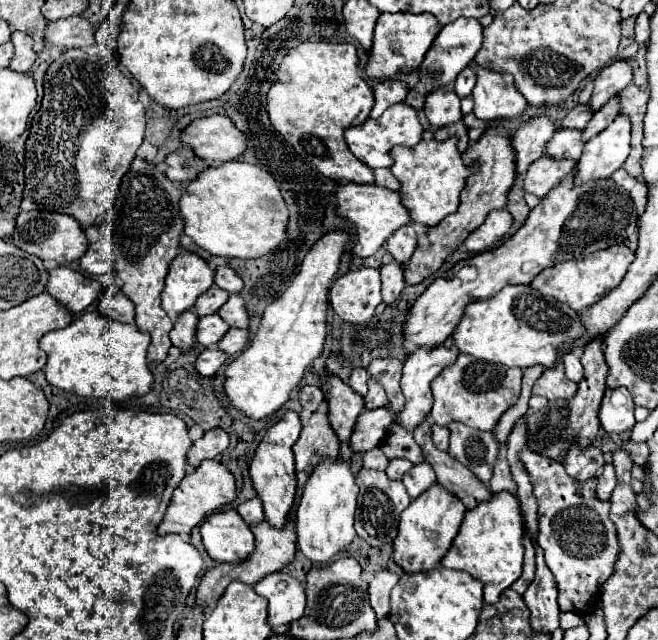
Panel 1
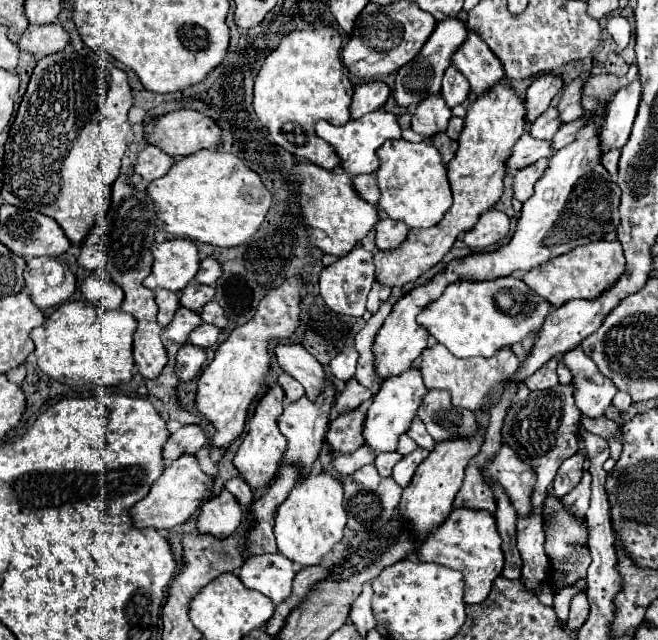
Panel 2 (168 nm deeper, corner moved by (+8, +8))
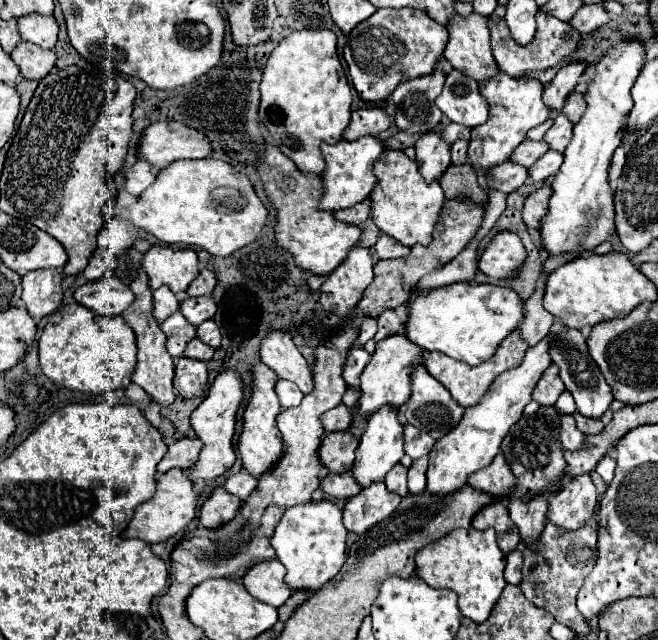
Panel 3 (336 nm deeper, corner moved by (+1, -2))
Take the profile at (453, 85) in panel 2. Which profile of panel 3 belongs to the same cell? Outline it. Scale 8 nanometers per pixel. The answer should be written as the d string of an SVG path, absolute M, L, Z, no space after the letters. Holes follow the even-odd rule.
M455 68L445 76L445 86L437 98L437 106L447 120L467 128L481 126L489 116L489 104L481 96L477 80Z

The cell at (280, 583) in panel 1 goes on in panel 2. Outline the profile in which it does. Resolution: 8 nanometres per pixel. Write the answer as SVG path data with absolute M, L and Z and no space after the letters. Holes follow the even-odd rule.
M282 554L252 556L240 568L240 580L244 586L262 592L274 604L282 604L282 600L290 596L294 574L294 562Z

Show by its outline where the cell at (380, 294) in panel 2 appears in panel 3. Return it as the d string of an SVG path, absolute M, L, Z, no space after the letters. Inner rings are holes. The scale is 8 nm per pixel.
M395 310L383 312L383 314L379 316L377 324L379 324L379 330L377 330L377 334L375 334L375 342L383 340L383 338L387 338L387 336L399 334L399 332L403 332L403 328L405 328L405 324L401 322L401 318L395 314Z

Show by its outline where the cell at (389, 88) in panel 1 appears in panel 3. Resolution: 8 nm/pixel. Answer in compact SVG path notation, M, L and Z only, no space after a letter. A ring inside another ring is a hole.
M361 108L353 112L351 122L343 132L343 138L353 142L361 136L377 136L383 130L387 130L389 124L391 120L381 108Z

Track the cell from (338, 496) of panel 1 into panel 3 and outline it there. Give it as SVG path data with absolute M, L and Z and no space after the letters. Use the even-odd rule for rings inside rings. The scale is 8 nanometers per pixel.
M321 500L287 508L271 538L277 560L287 568L287 586L291 590L307 590L309 594L319 592L345 564L345 538L347 530L341 520L341 510L333 502Z

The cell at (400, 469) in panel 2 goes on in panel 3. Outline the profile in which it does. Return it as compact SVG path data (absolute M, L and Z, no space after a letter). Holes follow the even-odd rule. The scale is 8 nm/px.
M427 456L415 460L409 468L409 490L413 494L419 494L419 492L425 490L425 486L427 486L425 472L427 472Z

